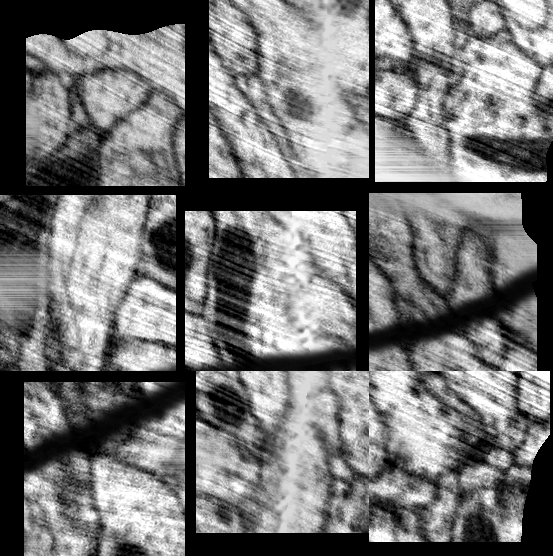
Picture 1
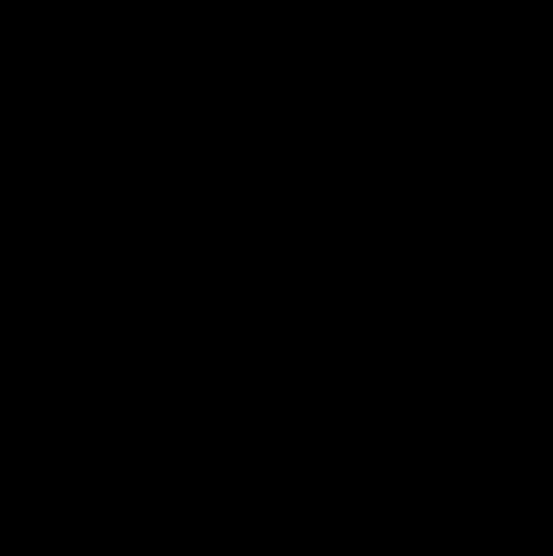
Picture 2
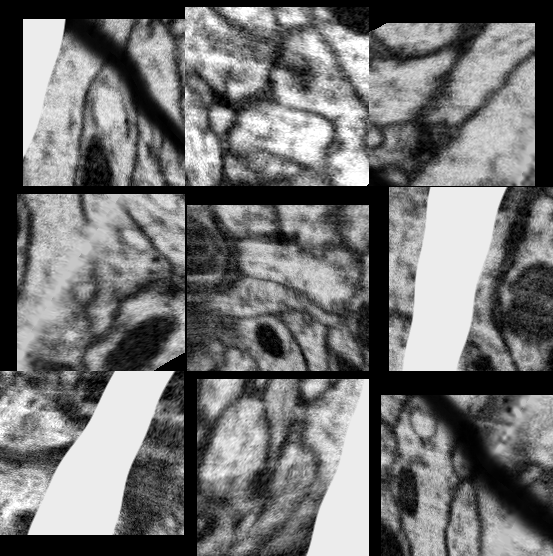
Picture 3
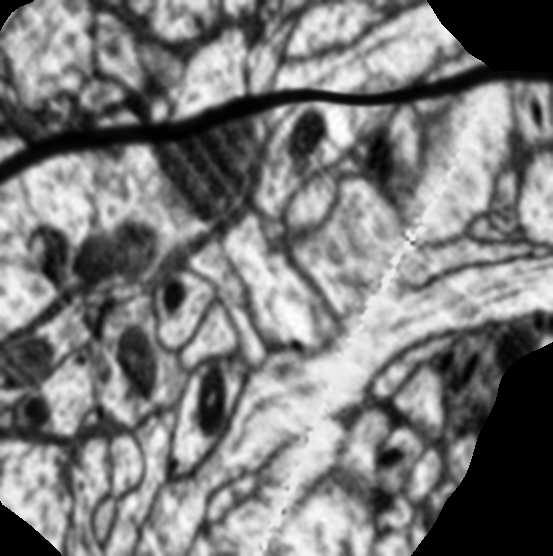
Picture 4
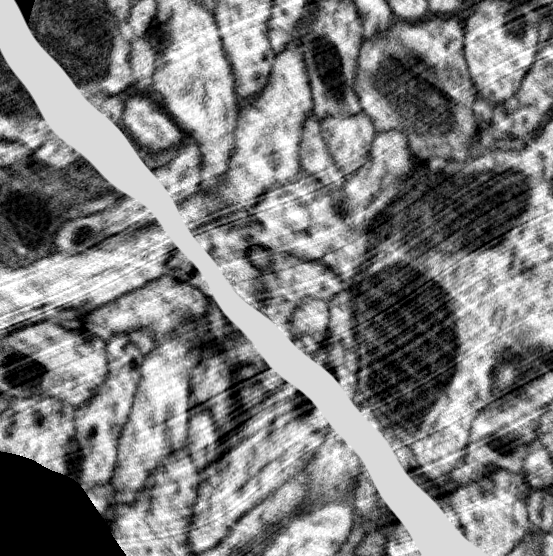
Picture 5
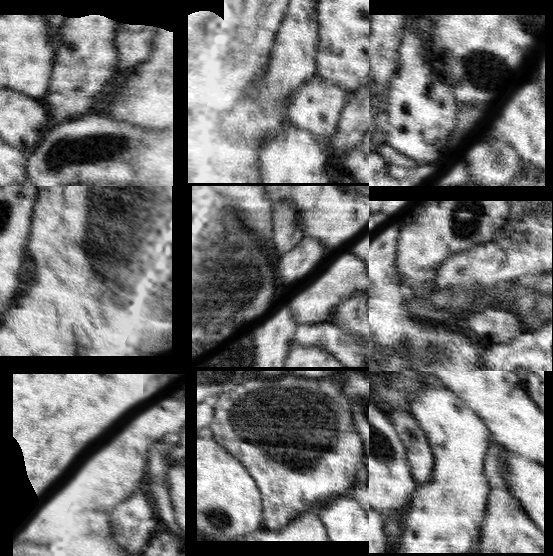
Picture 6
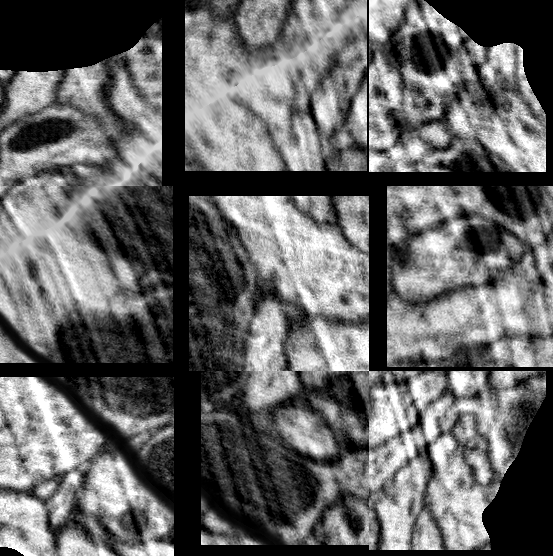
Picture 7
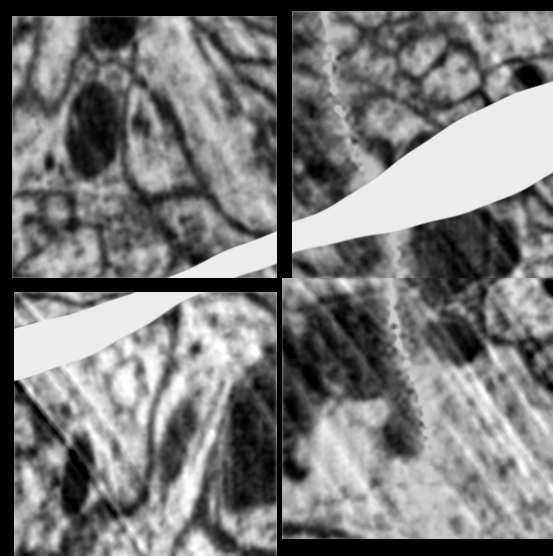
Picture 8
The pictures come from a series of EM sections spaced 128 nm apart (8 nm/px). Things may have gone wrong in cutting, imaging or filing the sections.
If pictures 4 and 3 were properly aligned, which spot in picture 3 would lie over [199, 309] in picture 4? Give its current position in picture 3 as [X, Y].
[297, 337]

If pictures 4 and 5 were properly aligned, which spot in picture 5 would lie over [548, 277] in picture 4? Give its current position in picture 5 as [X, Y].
[47, 301]

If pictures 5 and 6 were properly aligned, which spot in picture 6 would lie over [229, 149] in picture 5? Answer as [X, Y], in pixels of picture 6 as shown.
[381, 316]

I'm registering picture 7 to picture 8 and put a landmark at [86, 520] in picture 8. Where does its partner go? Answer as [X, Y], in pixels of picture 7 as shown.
[151, 43]

